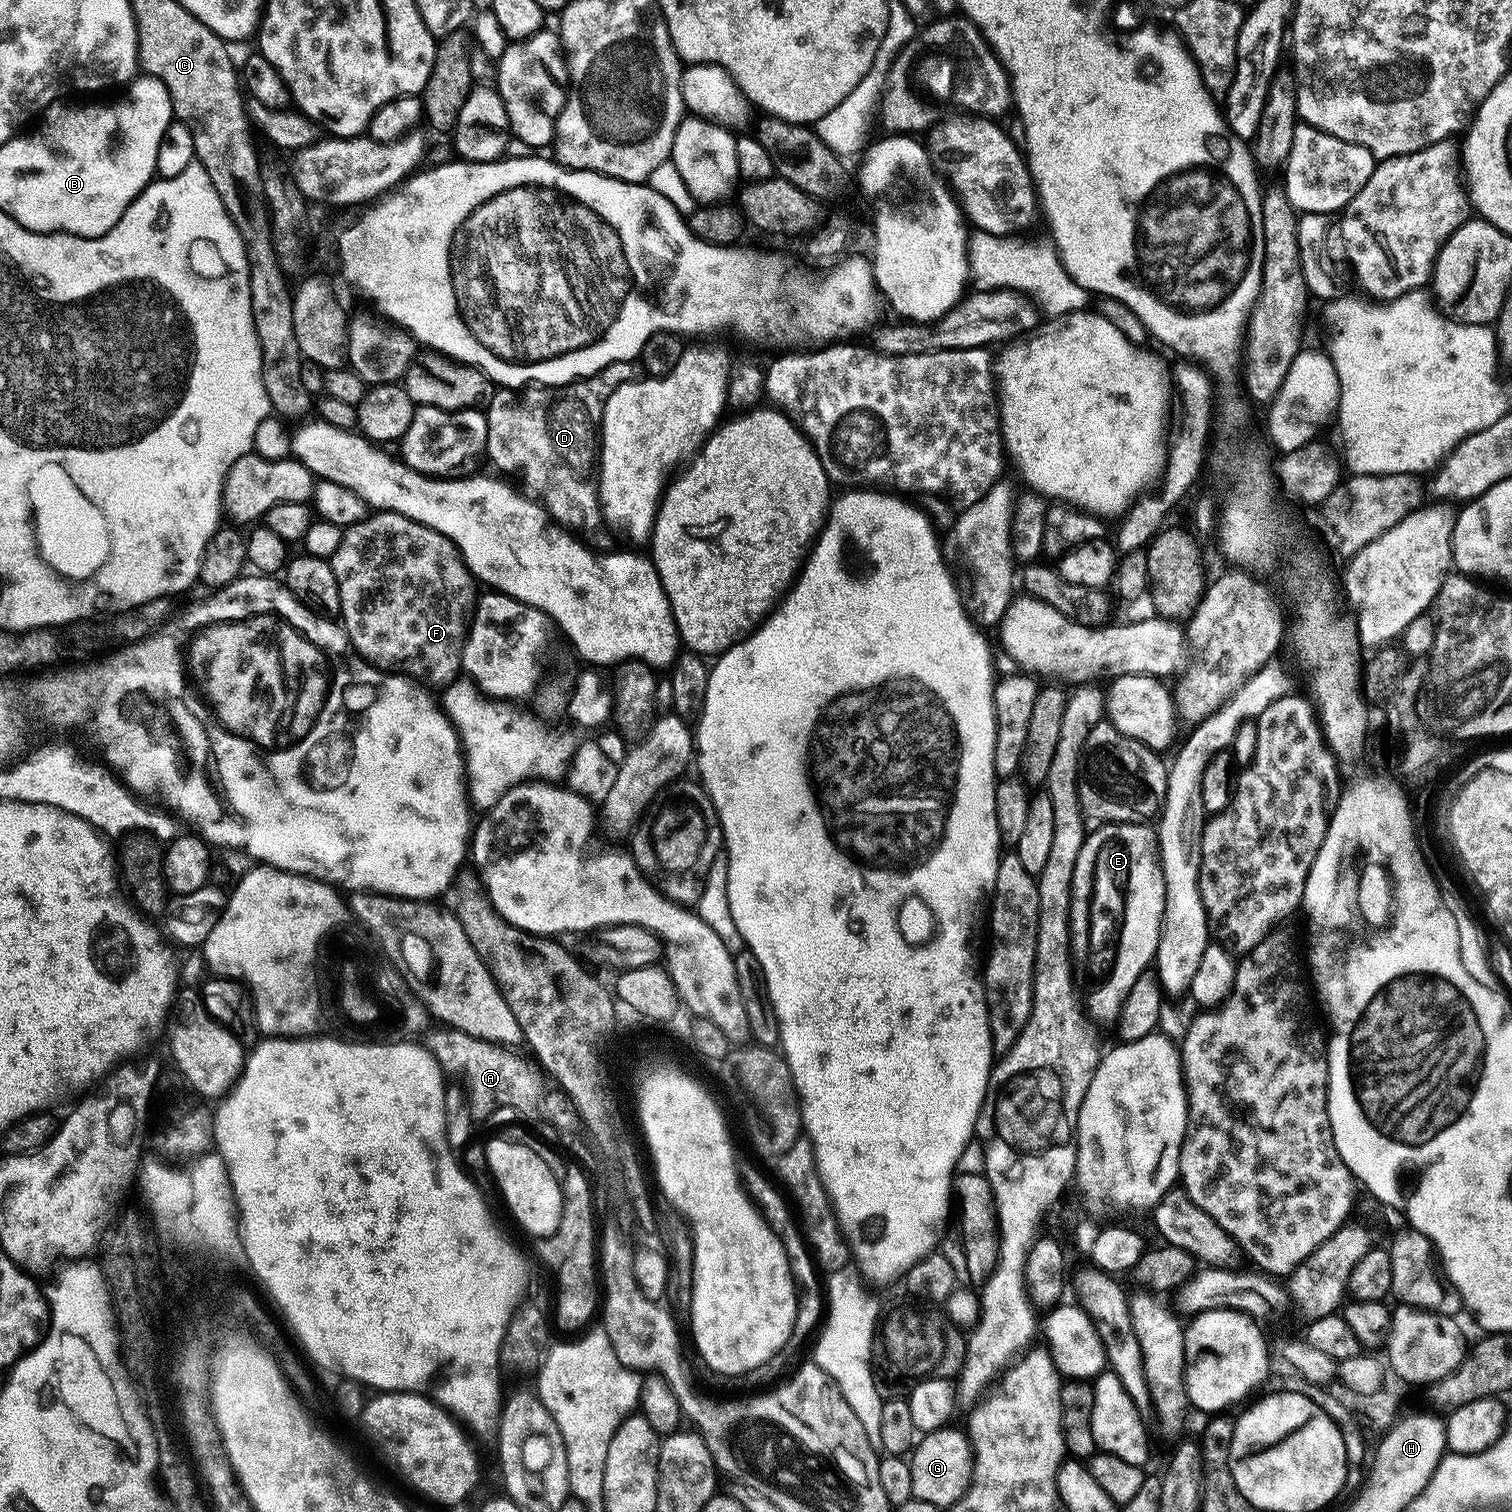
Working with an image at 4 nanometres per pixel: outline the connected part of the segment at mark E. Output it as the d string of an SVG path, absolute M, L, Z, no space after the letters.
M1144 822L1101 824L1092 831L1085 835L1078 862L1075 863L1068 927L1072 934L1075 967L1084 971L1084 980L1088 983L1087 1009L1097 1021L1112 1022L1119 1015L1130 986L1138 982L1143 972L1149 971L1150 965L1156 959L1166 902L1166 886L1162 878L1160 843L1156 841L1155 827Z

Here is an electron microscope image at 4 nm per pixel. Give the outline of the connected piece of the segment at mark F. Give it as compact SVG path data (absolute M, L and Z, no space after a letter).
M375 511L367 519L358 524L352 524L344 529L344 537L338 546L338 550L330 561L334 570L334 578L338 578L338 594L340 595L340 614L344 632L348 636L348 643L354 649L357 656L364 657L370 664L375 664L381 670L395 670L409 678L415 678L420 682L427 682L429 685L440 684L447 686L461 675L462 665L460 653L464 651L464 638L466 635L466 625L470 620L470 613L478 599L477 581L474 579L468 567L460 557L460 551L438 530L430 530L430 526L422 526L422 522L414 522L397 512Z

